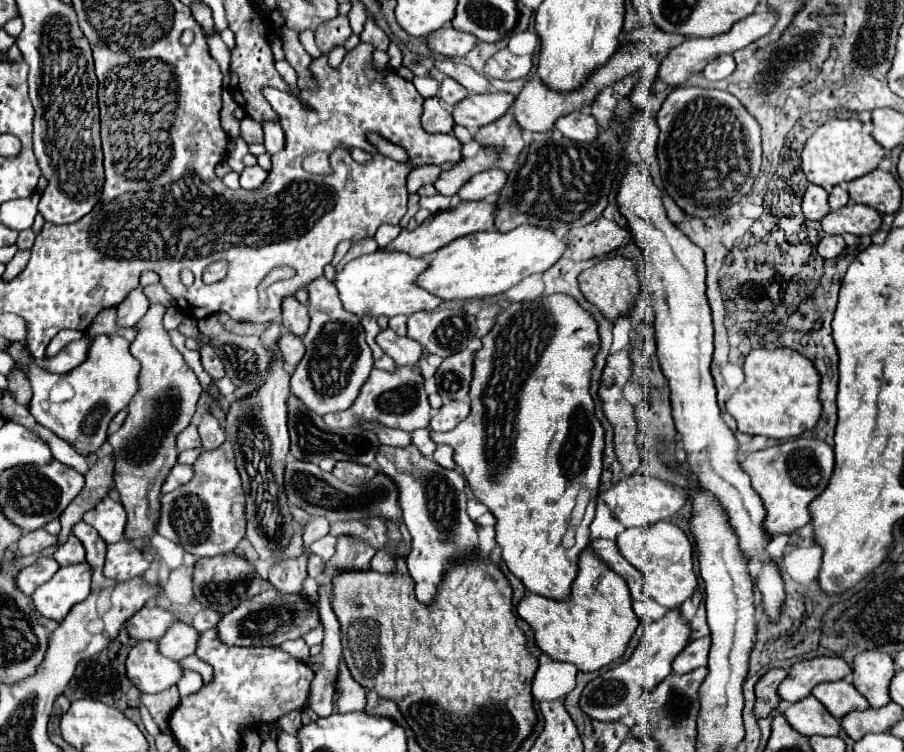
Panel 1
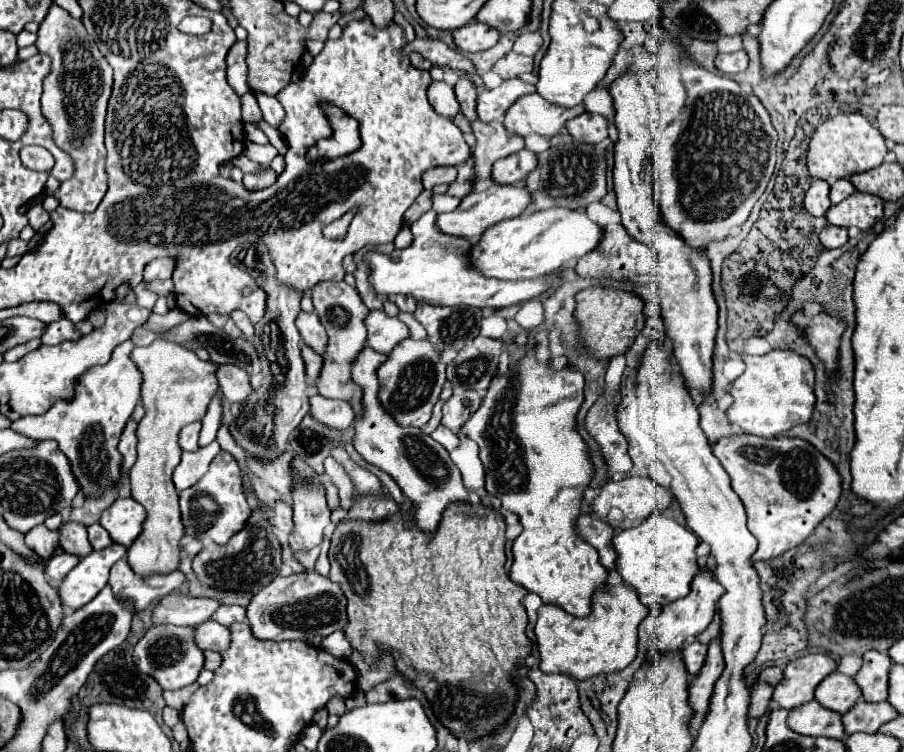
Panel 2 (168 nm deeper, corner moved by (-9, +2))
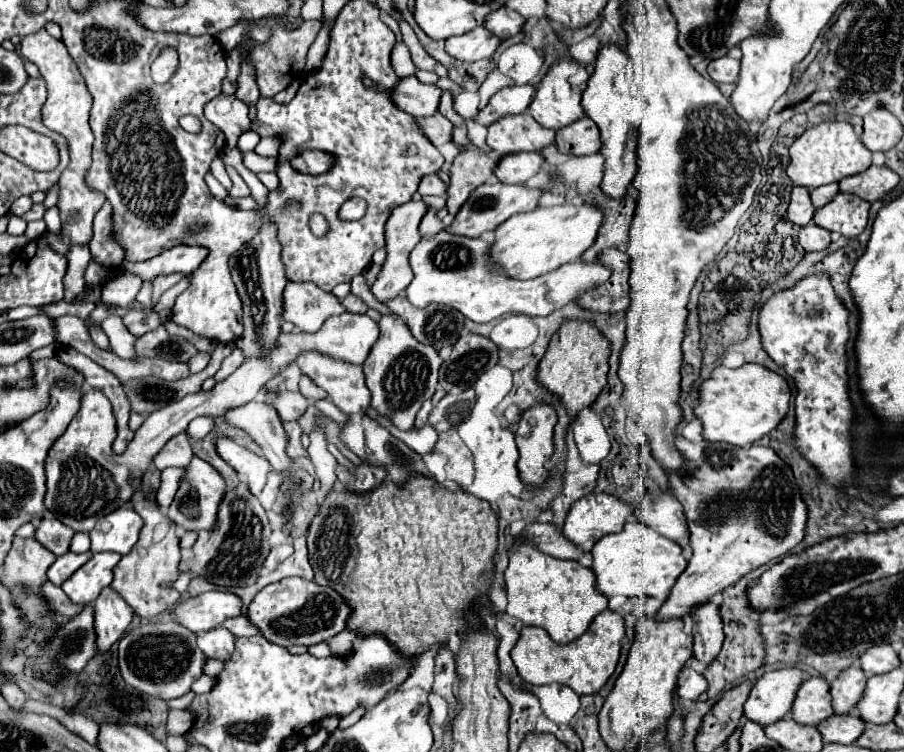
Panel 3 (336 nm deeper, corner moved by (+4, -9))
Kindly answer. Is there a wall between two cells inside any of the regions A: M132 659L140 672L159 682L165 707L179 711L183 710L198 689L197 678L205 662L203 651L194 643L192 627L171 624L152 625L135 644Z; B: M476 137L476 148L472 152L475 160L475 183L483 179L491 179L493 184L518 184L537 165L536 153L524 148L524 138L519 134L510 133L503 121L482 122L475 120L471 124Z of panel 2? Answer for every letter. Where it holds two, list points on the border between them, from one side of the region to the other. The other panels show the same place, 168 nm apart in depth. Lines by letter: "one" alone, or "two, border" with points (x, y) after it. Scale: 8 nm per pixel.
A: two, border (196, 683), (193, 682), (177, 689), (165, 689), (163, 691)
B: two, border (524, 149), (519, 149), (499, 159), (492, 166), (491, 178)

